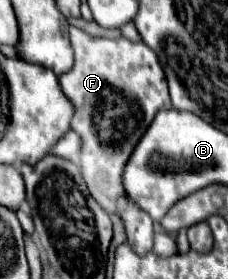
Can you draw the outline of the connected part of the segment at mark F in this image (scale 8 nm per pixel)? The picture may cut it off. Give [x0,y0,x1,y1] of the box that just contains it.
[60,27,172,255]

